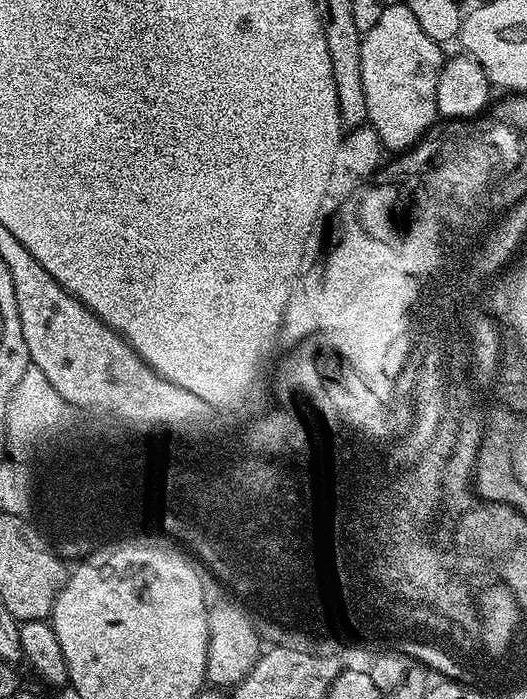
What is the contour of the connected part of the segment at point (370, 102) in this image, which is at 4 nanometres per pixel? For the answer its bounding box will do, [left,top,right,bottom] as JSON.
[362,3,446,154]

